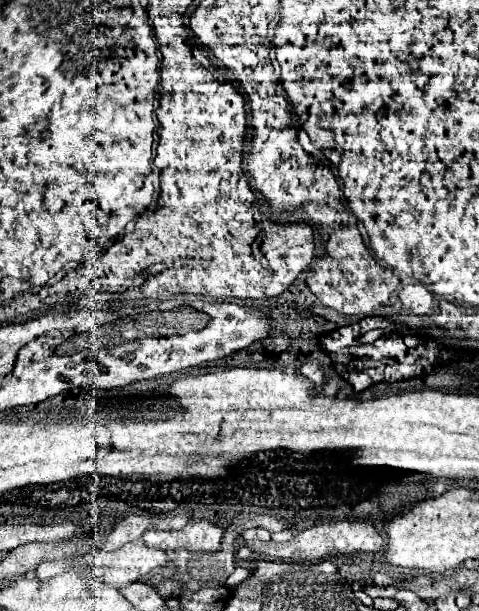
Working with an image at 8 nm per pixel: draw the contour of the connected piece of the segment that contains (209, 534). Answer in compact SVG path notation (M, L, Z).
M189 520L189 524L181 530L159 532L149 530L143 534L147 546L155 546L159 550L191 550L191 552L217 552L221 550L221 538L225 530L207 520Z

